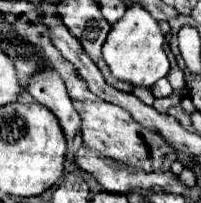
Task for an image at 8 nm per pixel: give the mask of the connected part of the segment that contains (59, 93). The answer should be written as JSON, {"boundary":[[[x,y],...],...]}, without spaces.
{"boundary":[[[39,71],[39,75],[33,75],[31,83],[27,85],[27,91],[37,103],[45,105],[55,113],[67,141],[71,141],[81,129],[81,119],[71,103],[71,97],[67,95],[63,79],[59,79],[55,71]]]}

